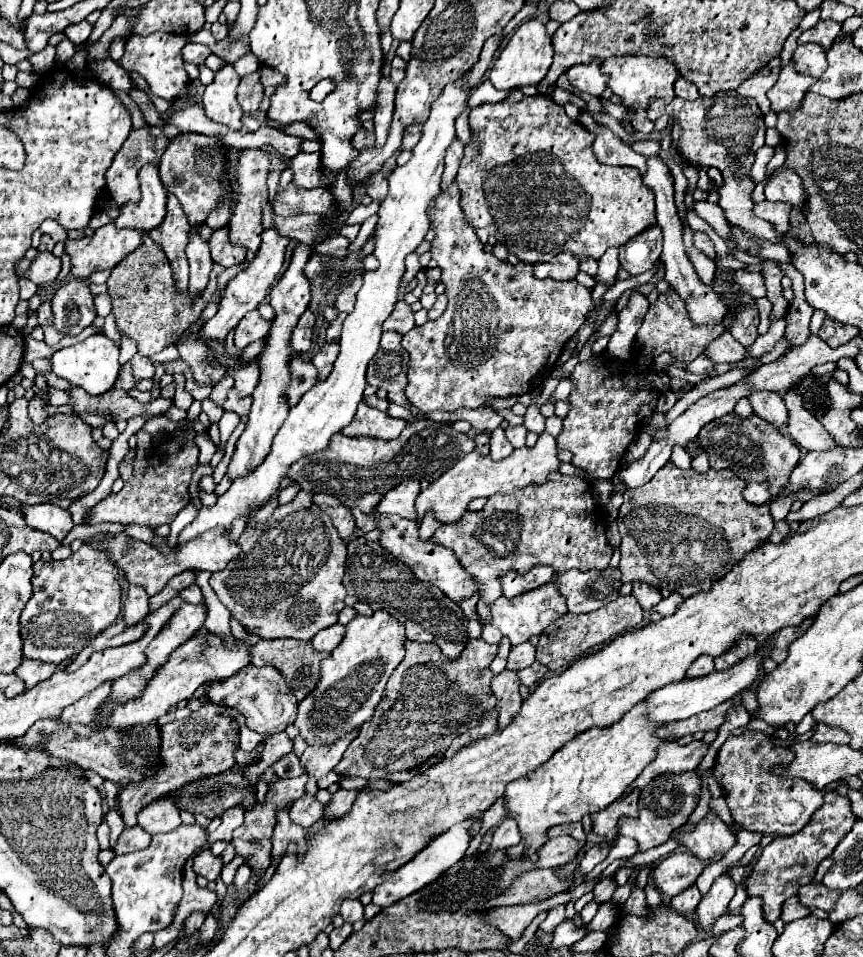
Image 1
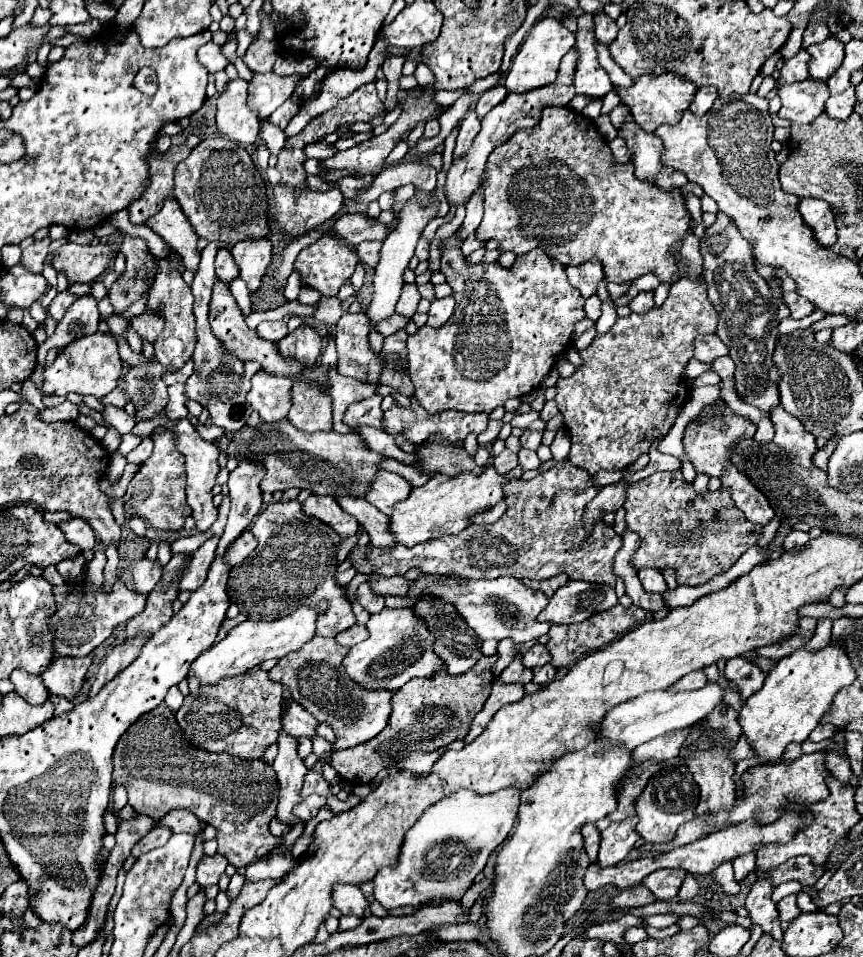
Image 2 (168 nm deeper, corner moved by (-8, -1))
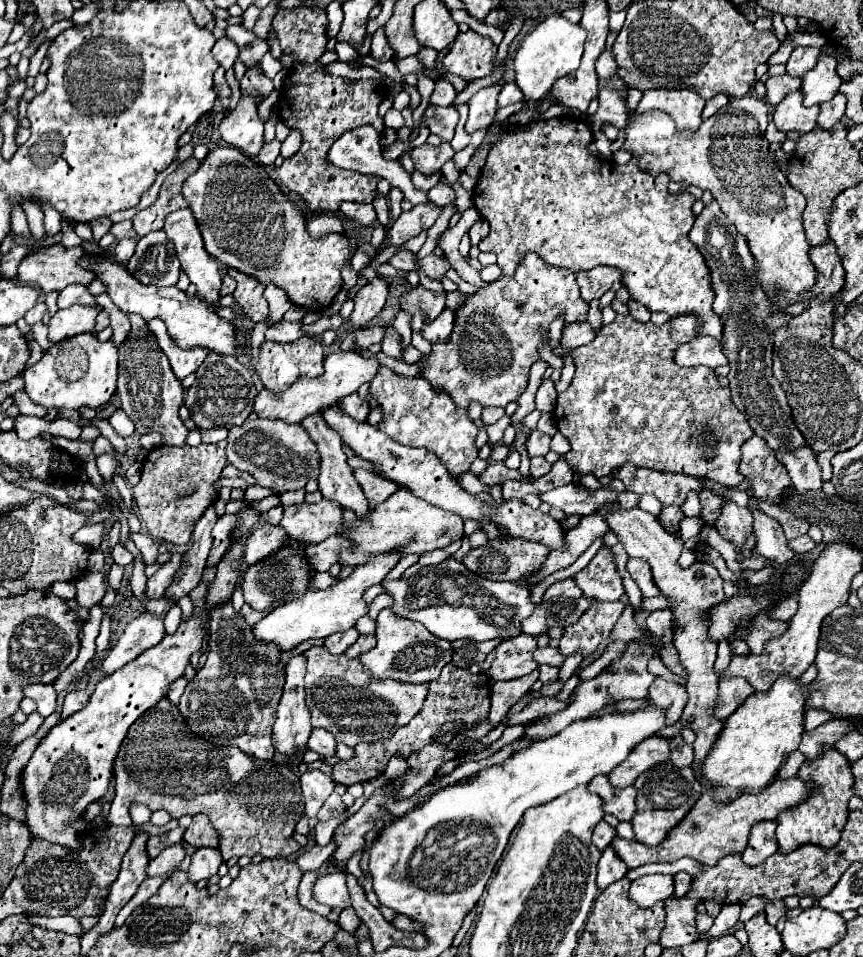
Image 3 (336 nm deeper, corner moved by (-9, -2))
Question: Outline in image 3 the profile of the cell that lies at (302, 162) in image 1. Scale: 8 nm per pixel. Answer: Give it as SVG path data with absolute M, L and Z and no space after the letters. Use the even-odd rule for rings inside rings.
M473 30L467 34L459 34L443 60L443 68L463 80L475 80L489 76L493 72L493 58L497 54L497 46L487 38L479 36Z

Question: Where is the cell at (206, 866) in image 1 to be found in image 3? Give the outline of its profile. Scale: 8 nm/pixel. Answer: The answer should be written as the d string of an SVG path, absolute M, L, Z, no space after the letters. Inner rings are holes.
M197 848L191 854L191 866L187 870L187 876L191 882L209 880L213 874L217 874L223 858L217 848Z

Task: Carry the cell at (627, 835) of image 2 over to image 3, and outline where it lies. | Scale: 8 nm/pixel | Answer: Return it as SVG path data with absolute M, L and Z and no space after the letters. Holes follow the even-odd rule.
M607 848L597 866L597 886L605 890L609 884L625 878L625 874L627 874L625 862L619 862L619 856L615 856L613 848Z

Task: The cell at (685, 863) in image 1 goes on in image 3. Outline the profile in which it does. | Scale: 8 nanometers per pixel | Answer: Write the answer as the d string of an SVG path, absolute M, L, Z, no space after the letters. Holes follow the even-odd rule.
M651 874L641 876L631 882L629 900L633 900L639 908L649 908L659 900L667 900L673 896L673 876Z

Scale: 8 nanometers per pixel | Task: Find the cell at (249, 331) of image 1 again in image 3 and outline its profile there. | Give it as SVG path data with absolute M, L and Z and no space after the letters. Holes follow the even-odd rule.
M281 320L281 322L277 322L277 324L267 328L265 340L273 340L273 342L281 342L281 344L295 342L295 340L299 340L303 336L301 326L303 326L301 320L299 322L285 322L285 320Z

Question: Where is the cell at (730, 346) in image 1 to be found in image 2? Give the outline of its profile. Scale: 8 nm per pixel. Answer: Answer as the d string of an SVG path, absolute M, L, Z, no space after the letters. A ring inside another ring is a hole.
M700 335L694 341L694 357L702 363L710 363L716 357L728 355L728 347L718 339L718 335Z

